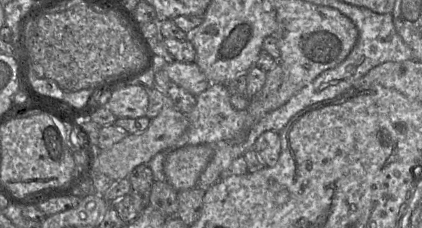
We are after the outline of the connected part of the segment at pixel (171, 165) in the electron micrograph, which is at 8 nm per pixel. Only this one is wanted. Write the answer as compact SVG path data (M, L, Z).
M205 143L185 145L169 152L163 164L166 181L176 191L195 187L213 153L213 147Z

